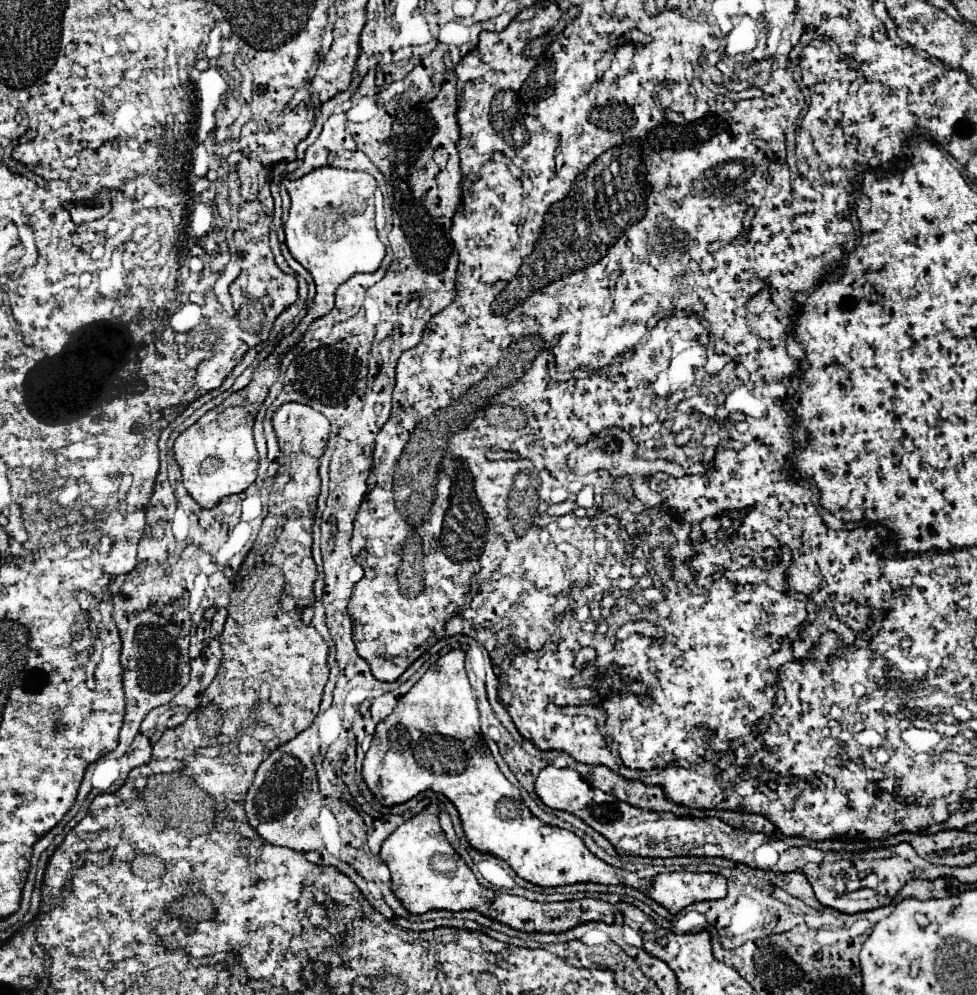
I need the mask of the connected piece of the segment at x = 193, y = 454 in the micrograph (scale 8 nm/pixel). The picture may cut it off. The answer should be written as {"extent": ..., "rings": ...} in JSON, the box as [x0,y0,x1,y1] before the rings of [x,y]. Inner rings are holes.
{"extent":[174,354,279,508],"rings":[[[270,354],[256,366],[254,376],[246,388],[230,394],[220,406],[206,412],[196,424],[176,438],[174,458],[182,470],[184,488],[202,508],[212,508],[224,496],[244,492],[256,480],[258,452],[254,446],[252,424],[258,408],[268,396],[270,386],[278,378],[278,362],[279,357]]]}

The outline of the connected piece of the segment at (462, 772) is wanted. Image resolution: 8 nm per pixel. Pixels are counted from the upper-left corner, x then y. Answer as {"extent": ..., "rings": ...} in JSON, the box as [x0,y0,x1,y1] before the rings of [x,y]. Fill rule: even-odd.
{"extent":[362,650,726,914],"rings":[[[452,650],[432,664],[410,692],[402,696],[394,712],[376,726],[362,776],[382,806],[402,804],[424,790],[444,794],[456,806],[472,848],[508,862],[520,878],[542,888],[578,882],[624,884],[646,892],[670,914],[678,914],[694,902],[726,896],[726,878],[720,874],[670,872],[646,882],[632,872],[598,860],[576,834],[534,818],[524,806],[520,790],[498,770],[482,738],[476,696],[464,670],[462,650]],[[438,734],[446,738],[438,738]]]}

